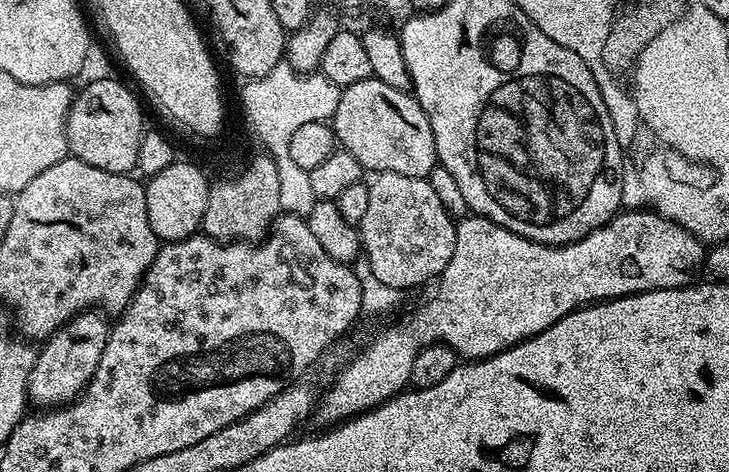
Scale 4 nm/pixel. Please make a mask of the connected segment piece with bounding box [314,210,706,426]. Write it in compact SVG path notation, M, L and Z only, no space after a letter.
M621 210L612 217L608 223L603 224L598 230L594 230L590 234L586 234L580 240L575 240L572 244L539 244L530 238L520 236L516 232L506 230L506 226L498 226L498 222L494 222L485 216L477 216L469 214L459 221L456 225L457 244L454 246L453 257L450 258L449 264L438 277L438 285L440 289L436 292L433 300L428 300L413 316L405 318L401 324L396 324L393 328L385 330L381 336L376 336L340 373L336 376L332 388L328 388L316 401L314 409L314 420L320 423L320 426L335 426L348 420L352 416L359 416L361 412L369 412L372 408L376 408L380 404L386 403L391 396L405 391L410 384L410 370L414 366L414 358L424 348L430 344L445 344L456 351L457 357L469 360L485 360L487 356L498 354L507 348L513 348L516 344L528 340L534 334L542 334L542 330L546 330L550 326L554 326L554 322L558 322L566 314L570 314L576 308L582 308L590 304L597 303L602 300L616 300L619 296L633 296L639 292L649 292L650 290L662 290L663 288L684 288L687 284L693 283L697 279L696 271L704 268L704 257L706 255L705 245L694 234L690 234L682 226L678 226L673 220L667 220L664 216L651 210Z

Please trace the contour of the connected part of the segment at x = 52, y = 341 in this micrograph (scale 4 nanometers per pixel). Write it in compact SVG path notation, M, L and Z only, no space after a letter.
M89 310L70 318L58 331L39 345L34 370L30 370L28 398L33 405L63 406L76 399L98 370L98 358L106 350L110 320L103 311Z

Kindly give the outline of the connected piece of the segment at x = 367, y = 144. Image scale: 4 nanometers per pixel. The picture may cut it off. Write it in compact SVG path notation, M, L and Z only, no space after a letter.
M378 79L354 82L354 86L343 89L338 98L338 110L334 110L330 127L336 134L339 147L345 152L354 154L354 158L358 158L358 162L369 173L393 172L422 179L427 178L433 168L437 167L434 134L415 95L402 89L394 89Z

